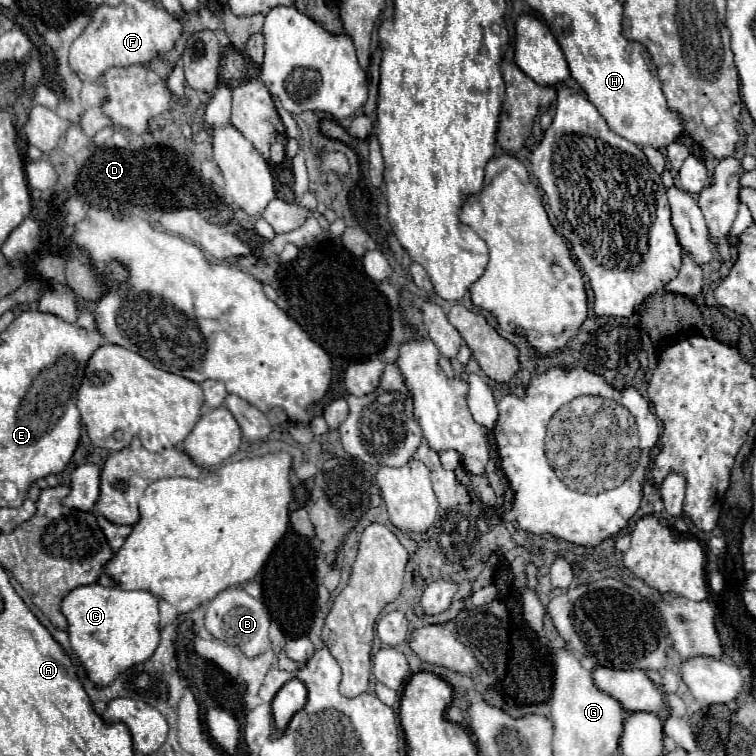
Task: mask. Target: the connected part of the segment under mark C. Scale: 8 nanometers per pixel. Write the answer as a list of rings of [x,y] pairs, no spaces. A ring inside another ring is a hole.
[[[100,583],[80,585],[64,597],[62,613],[70,625],[68,635],[74,655],[98,687],[110,685],[118,673],[150,659],[160,641],[158,597],[150,591],[126,591],[120,587],[102,587]]]

